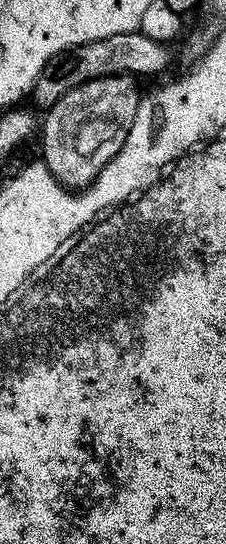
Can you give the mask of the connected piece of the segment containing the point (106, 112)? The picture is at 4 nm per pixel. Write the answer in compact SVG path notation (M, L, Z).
M128 74L107 76L99 80L91 80L79 84L79 88L71 88L67 96L58 100L50 110L44 111L43 121L39 126L41 138L41 154L45 166L54 178L66 188L84 188L103 172L103 168L118 154L131 132L131 124L135 124L137 109L141 103L142 91L137 91L136 77Z

